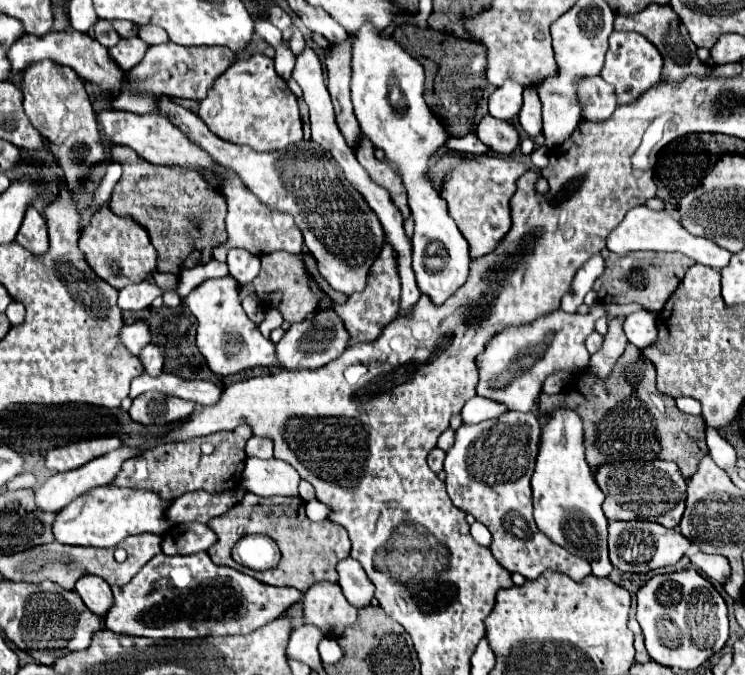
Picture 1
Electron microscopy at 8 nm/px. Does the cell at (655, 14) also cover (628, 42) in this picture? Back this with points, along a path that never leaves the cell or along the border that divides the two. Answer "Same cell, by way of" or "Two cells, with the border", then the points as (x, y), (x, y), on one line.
Two cells, with the border (615, 30), (619, 32), (640, 32), (660, 50), (663, 57), (662, 79)

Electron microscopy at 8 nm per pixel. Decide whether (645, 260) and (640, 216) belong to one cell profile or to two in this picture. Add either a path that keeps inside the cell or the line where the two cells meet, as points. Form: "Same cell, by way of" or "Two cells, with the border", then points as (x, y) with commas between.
Two cells, with the border (611, 252), (623, 256), (634, 251), (680, 252), (685, 256), (691, 257), (696, 263)

